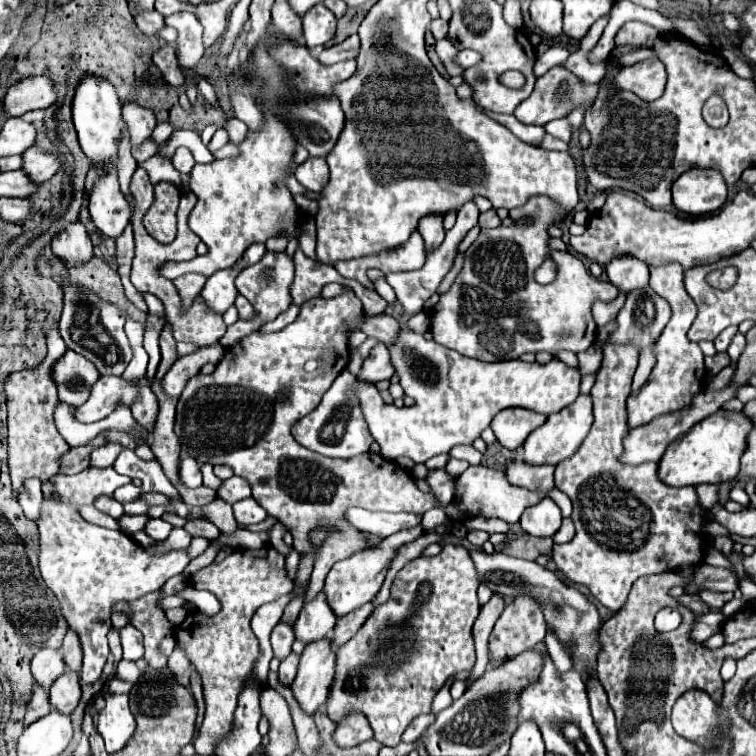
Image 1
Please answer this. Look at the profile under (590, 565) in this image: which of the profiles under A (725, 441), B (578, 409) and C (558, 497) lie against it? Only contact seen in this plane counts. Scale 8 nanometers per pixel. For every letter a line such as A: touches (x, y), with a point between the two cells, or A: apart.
A: touches (669, 484)
B: touches (585, 435)
C: touches (567, 496)

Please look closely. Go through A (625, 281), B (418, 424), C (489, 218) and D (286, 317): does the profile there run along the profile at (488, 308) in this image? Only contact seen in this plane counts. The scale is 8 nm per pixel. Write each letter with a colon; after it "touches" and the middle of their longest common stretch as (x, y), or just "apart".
A: touches (611, 282)
B: touches (470, 356)
C: touches (491, 227)
D: apart

